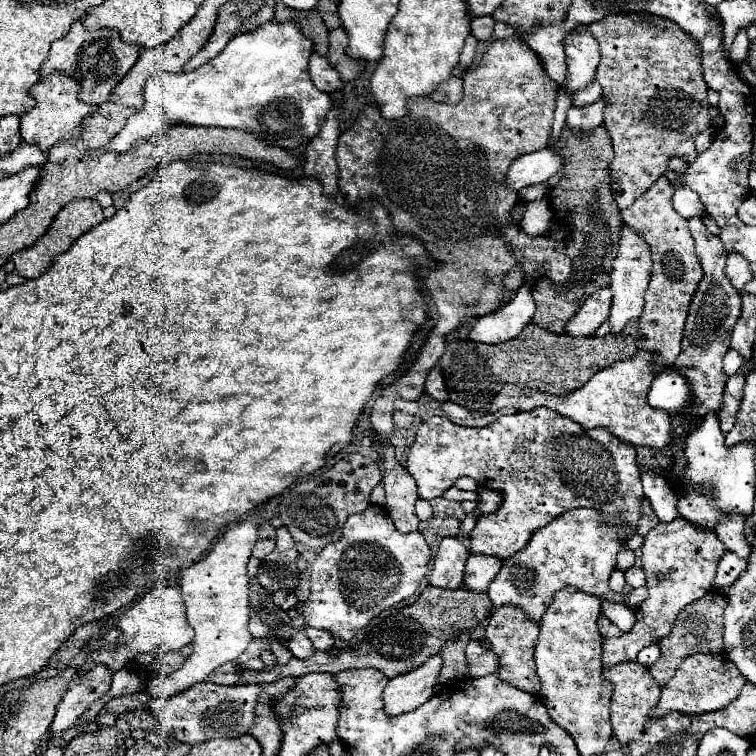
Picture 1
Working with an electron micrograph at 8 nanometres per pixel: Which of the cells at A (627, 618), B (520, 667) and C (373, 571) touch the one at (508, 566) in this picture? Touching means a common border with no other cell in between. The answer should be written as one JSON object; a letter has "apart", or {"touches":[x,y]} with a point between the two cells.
{"A":{"touches":[611,599]},"B":{"touches":[518,609]},"C":"apart"}

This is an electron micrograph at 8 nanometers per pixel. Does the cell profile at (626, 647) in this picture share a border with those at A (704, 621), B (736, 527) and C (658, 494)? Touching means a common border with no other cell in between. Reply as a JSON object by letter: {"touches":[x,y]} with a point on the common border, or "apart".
{"A":{"touches":[679,611]},"B":{"touches":[719,539]},"C":{"touches":[669,521]}}

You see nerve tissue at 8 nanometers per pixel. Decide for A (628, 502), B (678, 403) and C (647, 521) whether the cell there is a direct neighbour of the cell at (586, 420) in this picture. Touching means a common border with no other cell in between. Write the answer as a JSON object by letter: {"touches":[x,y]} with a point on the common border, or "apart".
{"A":{"touches":[580,423]},"B":{"touches":[649,389]},"C":"apart"}

